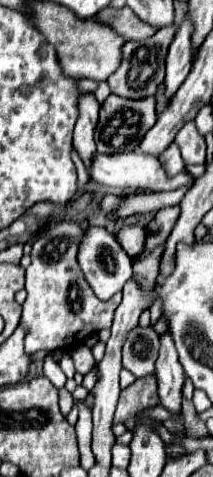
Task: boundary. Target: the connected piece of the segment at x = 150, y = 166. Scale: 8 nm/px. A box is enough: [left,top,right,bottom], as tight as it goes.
[86,151,194,191]

